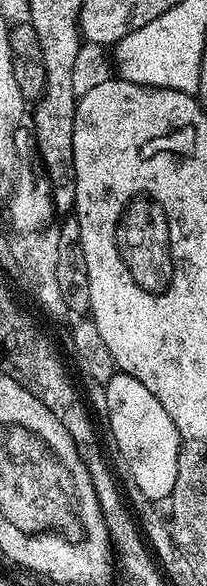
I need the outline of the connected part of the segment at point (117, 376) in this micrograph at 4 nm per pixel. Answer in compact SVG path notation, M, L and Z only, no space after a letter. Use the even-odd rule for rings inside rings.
M116 372L103 386L105 391L105 414L109 417L109 434L117 445L117 454L125 461L125 470L136 490L154 500L168 499L175 488L177 471L182 465L181 433L175 428L167 408L143 388L135 376Z

